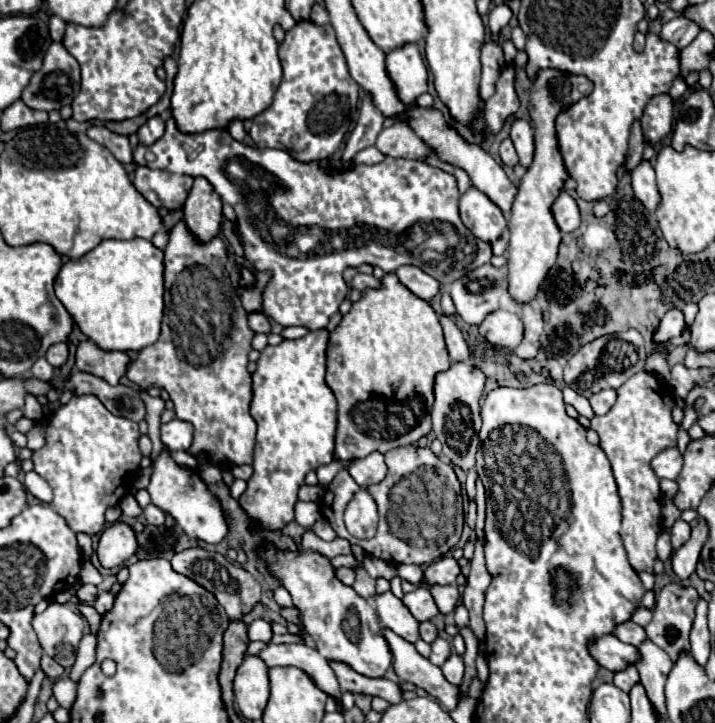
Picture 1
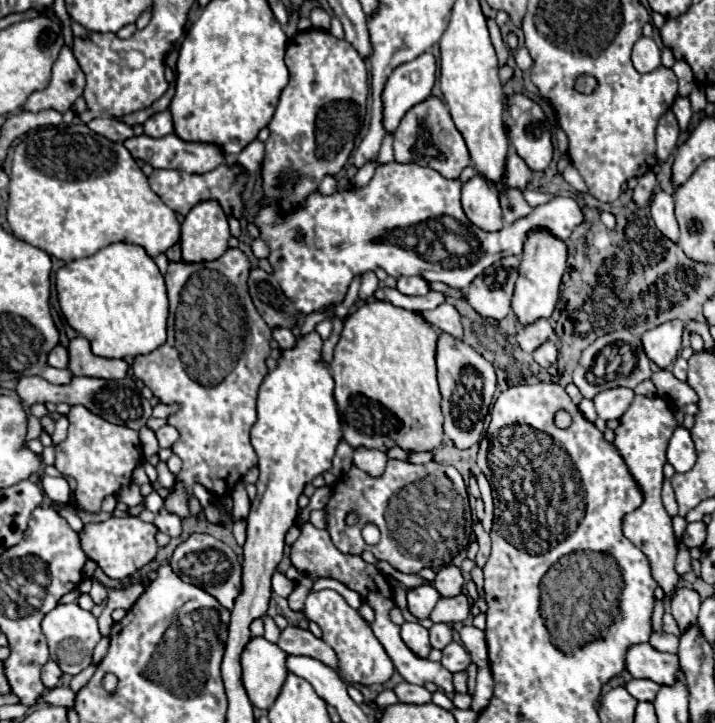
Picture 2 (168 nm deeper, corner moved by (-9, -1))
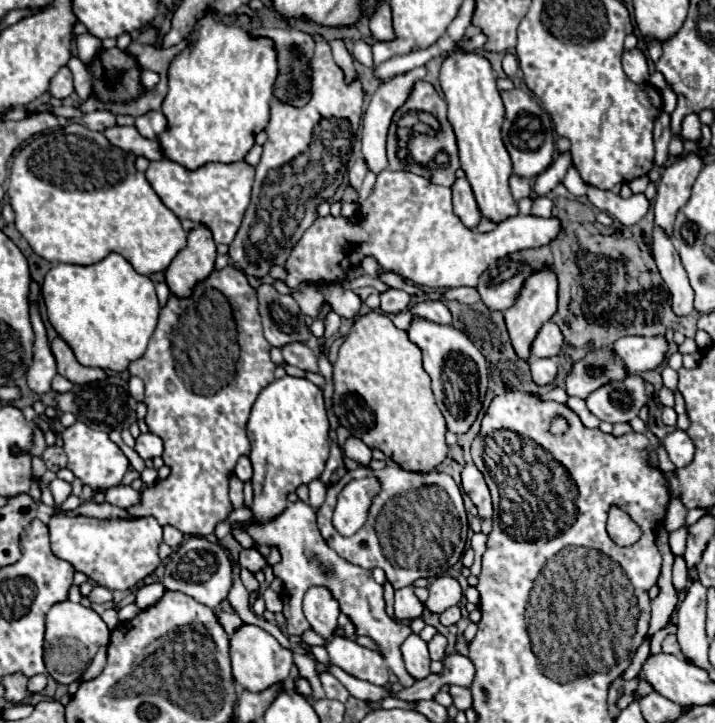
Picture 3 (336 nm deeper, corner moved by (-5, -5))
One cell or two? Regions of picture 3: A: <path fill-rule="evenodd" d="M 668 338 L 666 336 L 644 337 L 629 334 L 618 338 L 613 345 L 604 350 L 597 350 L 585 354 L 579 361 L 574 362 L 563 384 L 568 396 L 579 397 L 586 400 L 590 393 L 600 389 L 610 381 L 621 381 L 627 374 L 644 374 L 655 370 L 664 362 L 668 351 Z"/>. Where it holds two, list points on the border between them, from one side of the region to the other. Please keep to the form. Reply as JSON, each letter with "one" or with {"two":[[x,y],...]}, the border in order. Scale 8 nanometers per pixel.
{"A":{"two":[[611,347],[616,358],[627,373]]}}

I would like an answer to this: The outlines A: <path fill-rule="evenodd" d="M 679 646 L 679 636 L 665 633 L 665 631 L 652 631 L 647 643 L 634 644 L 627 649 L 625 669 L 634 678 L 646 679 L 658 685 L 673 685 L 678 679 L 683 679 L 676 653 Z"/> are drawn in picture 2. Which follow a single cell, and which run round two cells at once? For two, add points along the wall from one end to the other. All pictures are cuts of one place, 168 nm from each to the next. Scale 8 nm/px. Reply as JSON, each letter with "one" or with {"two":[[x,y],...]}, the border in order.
{"A":{"two":[[647,643],[660,651],[675,654]]}}

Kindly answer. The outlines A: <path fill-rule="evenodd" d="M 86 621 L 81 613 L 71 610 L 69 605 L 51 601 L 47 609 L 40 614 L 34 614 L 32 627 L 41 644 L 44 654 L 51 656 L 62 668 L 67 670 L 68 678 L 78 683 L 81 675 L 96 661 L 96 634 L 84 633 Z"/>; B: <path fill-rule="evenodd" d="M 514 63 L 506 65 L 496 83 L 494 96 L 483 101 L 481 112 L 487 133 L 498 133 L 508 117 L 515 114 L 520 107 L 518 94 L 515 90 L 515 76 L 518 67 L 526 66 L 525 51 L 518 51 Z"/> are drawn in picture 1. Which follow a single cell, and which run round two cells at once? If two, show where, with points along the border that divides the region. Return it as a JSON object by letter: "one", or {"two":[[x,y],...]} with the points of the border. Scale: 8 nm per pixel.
{"A":{"two":[[84,633],[77,643],[75,660],[68,670]]},"B":"one"}

